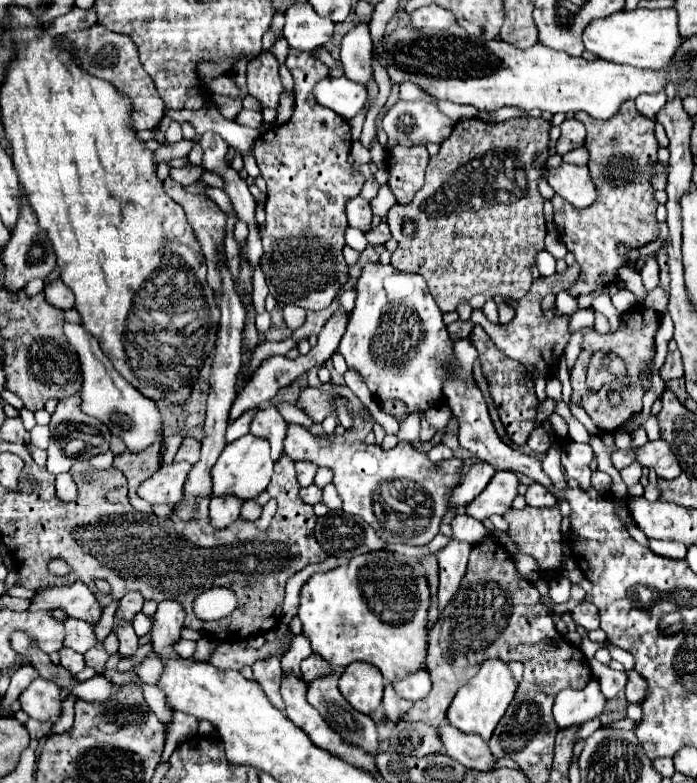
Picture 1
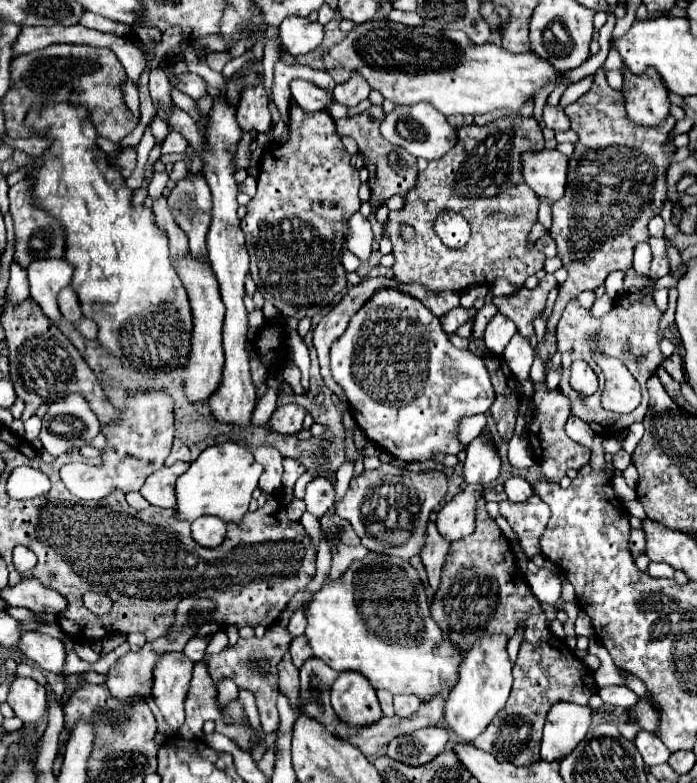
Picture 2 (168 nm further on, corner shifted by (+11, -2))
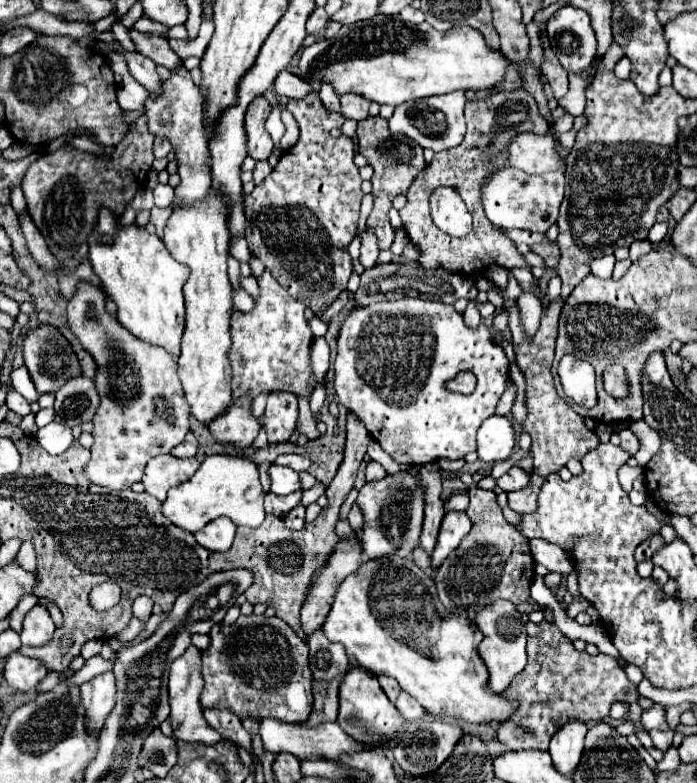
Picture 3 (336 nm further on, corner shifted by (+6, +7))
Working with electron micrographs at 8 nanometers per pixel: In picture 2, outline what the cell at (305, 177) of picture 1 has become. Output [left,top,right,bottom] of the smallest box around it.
[242,100,360,320]

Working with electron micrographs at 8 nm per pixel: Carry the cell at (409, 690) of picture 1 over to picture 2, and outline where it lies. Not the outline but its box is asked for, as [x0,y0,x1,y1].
[394,696,420,718]

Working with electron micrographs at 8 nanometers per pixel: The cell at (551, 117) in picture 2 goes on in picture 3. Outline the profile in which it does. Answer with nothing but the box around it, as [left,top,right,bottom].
[541,35,569,99]

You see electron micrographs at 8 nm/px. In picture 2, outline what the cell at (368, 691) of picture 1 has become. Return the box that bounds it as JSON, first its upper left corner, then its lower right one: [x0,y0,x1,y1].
[330,672,382,726]

